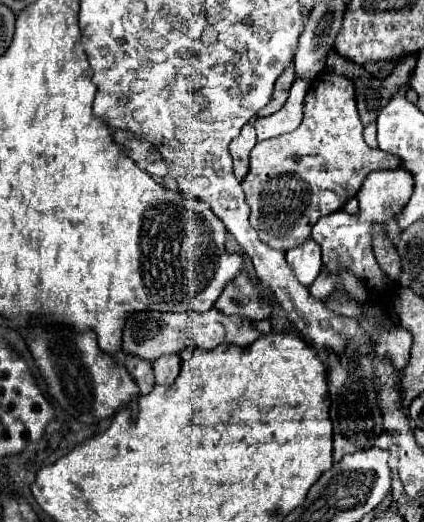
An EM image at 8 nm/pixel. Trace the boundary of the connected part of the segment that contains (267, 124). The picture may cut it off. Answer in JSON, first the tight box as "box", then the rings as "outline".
{"box":[254,79,310,141],"outline":[[[296,79],[290,89],[290,97],[286,105],[268,117],[256,119],[254,125],[256,125],[258,141],[276,137],[280,133],[290,133],[302,123],[302,107],[304,107],[304,95],[308,93],[308,87],[310,87],[310,81]]]}

